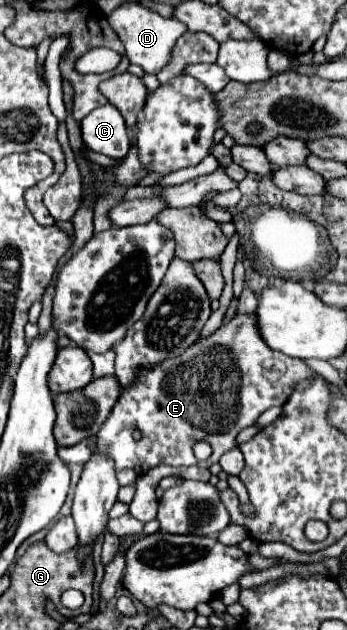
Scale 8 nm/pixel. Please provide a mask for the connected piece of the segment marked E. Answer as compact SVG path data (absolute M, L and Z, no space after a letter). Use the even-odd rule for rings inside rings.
M251 314L251 316L235 316L233 320L223 322L223 326L221 326L215 334L211 334L209 338L199 340L199 342L195 342L193 346L189 346L189 348L187 348L181 356L177 356L177 358L169 358L169 360L165 360L165 362L157 364L157 366L155 366L155 368L151 368L151 370L143 370L143 372L139 374L139 378L137 378L137 382L135 382L133 386L123 388L123 392L121 392L121 396L119 396L119 400L117 400L117 404L115 404L113 412L109 414L107 422L103 424L103 428L97 432L93 452L109 456L109 458L115 462L115 470L117 470L117 472L119 472L119 470L123 470L123 468L131 468L131 470L135 470L139 476L143 476L149 468L159 466L159 464L169 464L169 466L201 466L201 468L209 468L211 464L219 462L219 458L221 458L227 450L231 450L231 448L235 448L235 446L237 446L235 436L237 436L243 428L253 426L253 424L255 424L255 420L257 420L257 418L259 418L259 416L261 416L267 408L273 408L273 406L283 406L283 402L285 402L285 400L287 400L287 396L293 392L293 388L295 388L301 380L305 380L305 378L309 378L309 376L313 376L313 374L315 374L315 372L313 372L311 368L307 368L301 360L297 360L297 358L289 358L289 356L285 356L285 354L281 354L281 352L273 352L273 350L271 350L271 348L269 348L269 346L261 340L261 334L257 332L257 324L255 324L253 320L255 320L255 316L253 316L253 314ZM133 430L139 430L139 432L141 432L141 438L139 438L139 440L135 440L135 438L133 438ZM197 440L207 440L207 442L213 446L213 454L211 454L205 462L199 462L197 458L193 458L193 444L195 444Z

